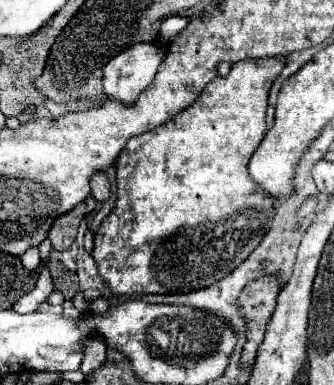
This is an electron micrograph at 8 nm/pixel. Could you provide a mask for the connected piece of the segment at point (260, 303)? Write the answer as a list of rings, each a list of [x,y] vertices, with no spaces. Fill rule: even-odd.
[[[258,276],[256,280],[250,282],[250,286],[248,284],[244,286],[238,300],[240,300],[240,314],[244,314],[246,318],[248,332],[246,332],[246,344],[240,352],[240,368],[248,368],[254,362],[270,314],[274,312],[276,296],[278,296],[278,284],[268,284],[266,276]],[[268,288],[276,288],[276,292],[268,292]]]

